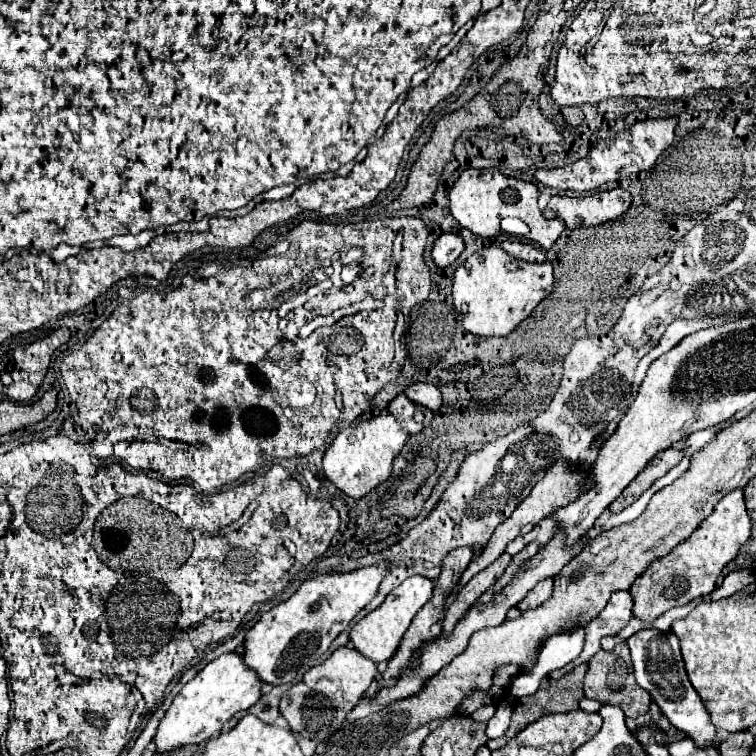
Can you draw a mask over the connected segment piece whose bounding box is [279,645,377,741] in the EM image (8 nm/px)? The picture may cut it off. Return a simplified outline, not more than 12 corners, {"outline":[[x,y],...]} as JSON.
{"outline":[[345,645],[311,667],[279,711],[307,739],[345,719],[377,665]]}

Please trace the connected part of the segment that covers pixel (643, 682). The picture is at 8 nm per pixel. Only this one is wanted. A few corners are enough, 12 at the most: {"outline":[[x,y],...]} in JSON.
{"outline":[[673,631],[631,635],[635,679],[699,747],[715,727]]}

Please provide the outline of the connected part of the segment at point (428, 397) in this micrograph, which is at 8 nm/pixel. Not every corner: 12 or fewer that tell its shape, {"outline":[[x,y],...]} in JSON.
{"outline":[[413,383],[405,395],[433,413],[441,407],[441,393],[431,383]]}

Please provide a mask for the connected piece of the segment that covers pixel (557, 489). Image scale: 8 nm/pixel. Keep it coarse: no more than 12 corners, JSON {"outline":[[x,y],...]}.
{"outline":[[557,461],[471,559],[453,593],[517,535],[567,505],[583,475]]}

